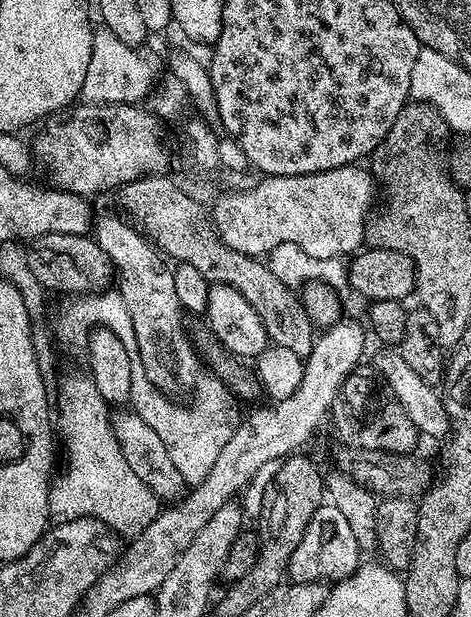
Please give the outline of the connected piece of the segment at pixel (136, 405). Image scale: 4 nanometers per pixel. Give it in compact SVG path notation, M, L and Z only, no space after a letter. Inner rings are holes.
M135 361L132 365L132 393L129 406L141 419L148 421L148 425L152 425L156 433L160 433L160 441L164 441L172 457L172 465L180 469L182 478L186 481L197 481L205 477L208 469L212 469L212 461L216 461L220 449L224 449L228 437L232 437L240 422L240 403L234 392L221 379L209 378L203 378L197 384L193 392L194 407L181 407L178 404L181 402L156 389L156 385L146 376L142 363Z

